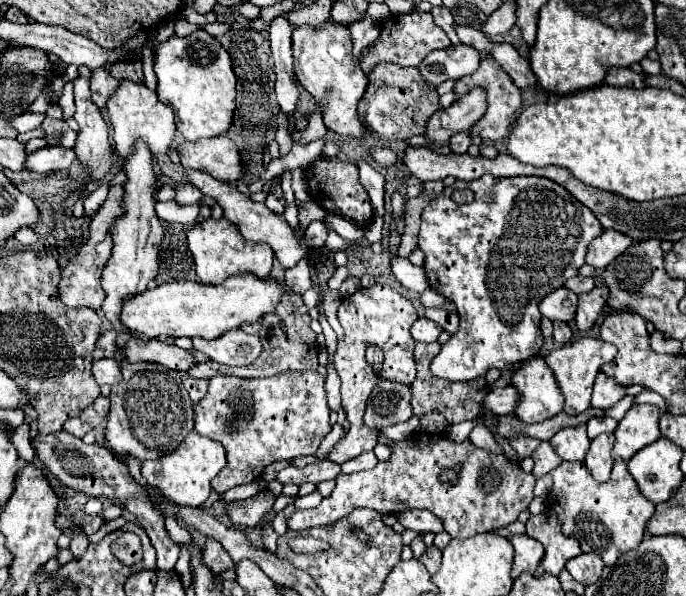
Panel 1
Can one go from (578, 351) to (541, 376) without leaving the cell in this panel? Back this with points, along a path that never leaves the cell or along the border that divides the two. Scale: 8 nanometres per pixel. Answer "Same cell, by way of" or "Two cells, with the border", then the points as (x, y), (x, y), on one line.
Two cells, with the border (544, 357), (547, 366), (552, 370), (556, 383), (559, 385), (561, 394), (564, 396), (564, 411)

